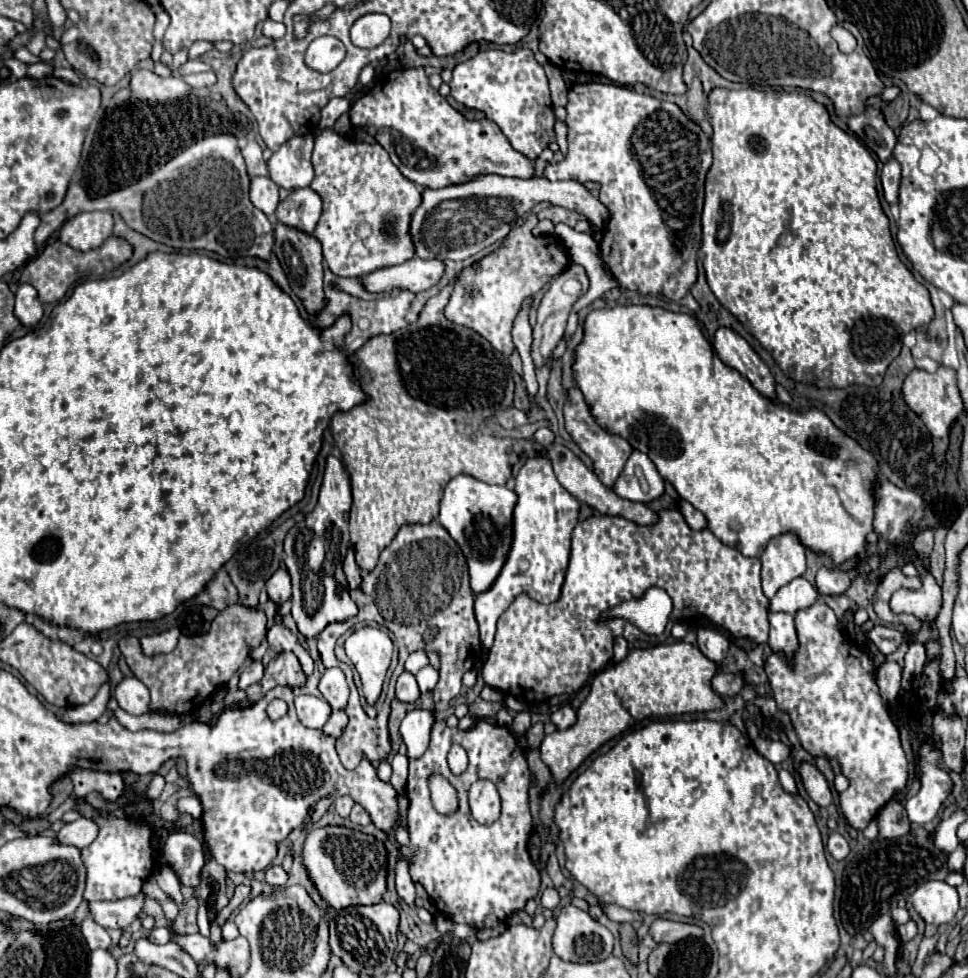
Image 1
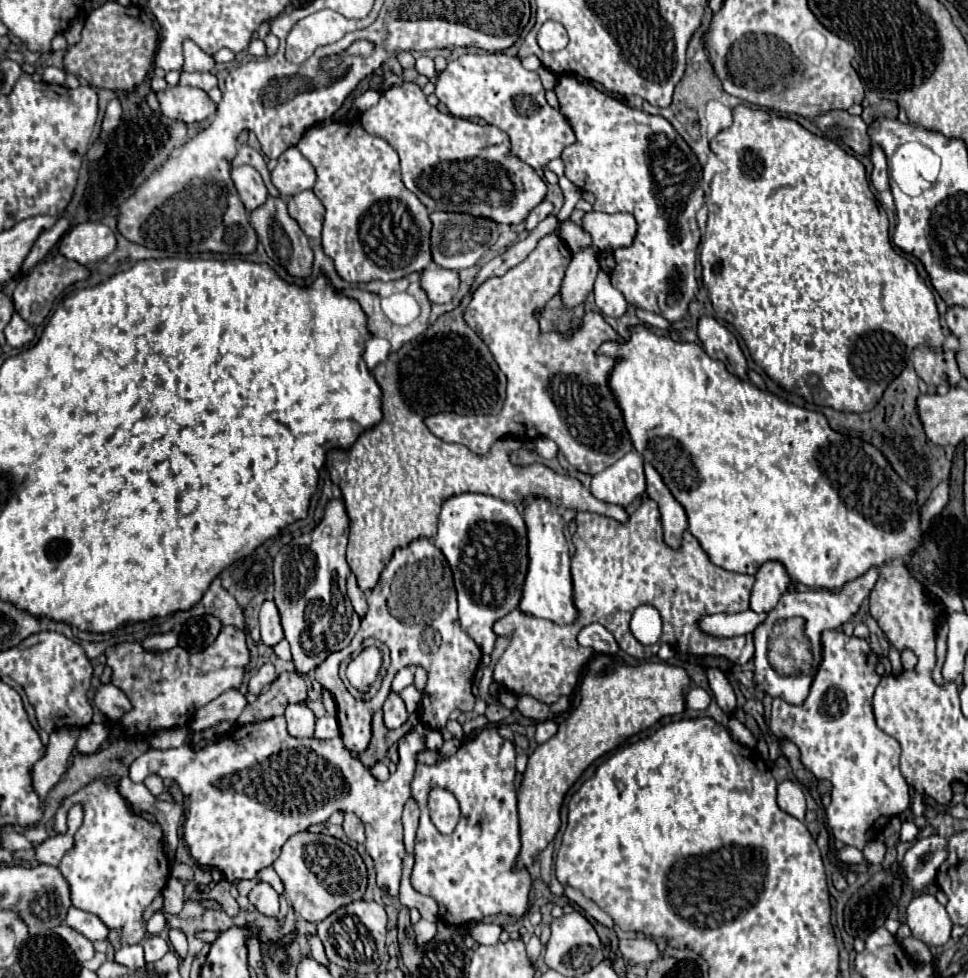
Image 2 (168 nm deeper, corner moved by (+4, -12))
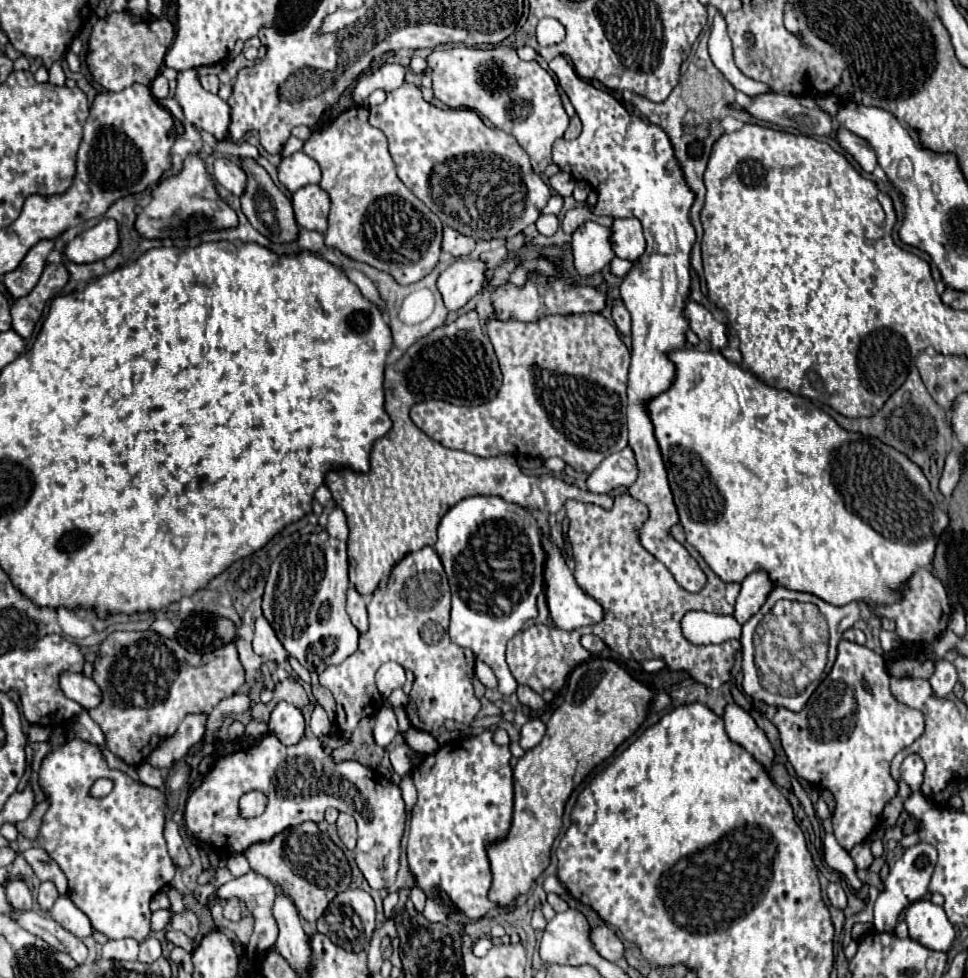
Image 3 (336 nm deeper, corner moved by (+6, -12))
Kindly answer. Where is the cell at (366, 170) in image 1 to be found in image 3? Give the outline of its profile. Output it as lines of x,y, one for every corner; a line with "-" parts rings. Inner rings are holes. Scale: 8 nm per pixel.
353,107
341,113
329,127
311,135
303,151
319,163
323,173
319,185
331,197
331,213
329,213
329,227
325,231
325,245
335,247
357,261
369,263
381,271
391,273
401,285
417,283
435,269
441,255
443,223
397,177
395,163
387,151
387,137
381,133
381,129
369,125
367,107

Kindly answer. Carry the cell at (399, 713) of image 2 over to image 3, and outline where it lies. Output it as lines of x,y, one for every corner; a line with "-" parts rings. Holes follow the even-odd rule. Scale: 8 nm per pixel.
381,709
375,717
375,727
373,727
373,737
375,743
381,747
389,747
391,741
397,735
397,719
391,709

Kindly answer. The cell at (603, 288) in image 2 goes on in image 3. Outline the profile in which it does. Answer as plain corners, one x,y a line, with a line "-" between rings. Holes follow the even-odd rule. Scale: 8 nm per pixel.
613,301
613,321
623,335
631,335
631,317
621,301

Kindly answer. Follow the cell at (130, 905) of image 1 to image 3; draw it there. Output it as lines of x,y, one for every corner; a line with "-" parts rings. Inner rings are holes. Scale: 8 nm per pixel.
59,895
51,909
51,917
67,931
71,931
77,937
89,937
93,933
89,917
75,907
75,903
67,895

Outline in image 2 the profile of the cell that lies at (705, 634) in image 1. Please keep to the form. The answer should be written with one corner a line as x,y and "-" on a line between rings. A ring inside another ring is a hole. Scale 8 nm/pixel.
707,667
707,679
709,679
709,685
711,685
713,693
715,693
717,705
723,711
733,713
735,711
735,693
733,693
733,687
731,687
729,679
725,677
725,673
721,669

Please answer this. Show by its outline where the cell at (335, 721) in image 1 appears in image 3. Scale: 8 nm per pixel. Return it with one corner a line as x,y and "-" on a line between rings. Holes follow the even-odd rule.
315,705
313,715
311,715
311,731
315,735
323,735
323,733
329,733
329,729
331,729
331,721
327,719
325,709
319,707
319,705

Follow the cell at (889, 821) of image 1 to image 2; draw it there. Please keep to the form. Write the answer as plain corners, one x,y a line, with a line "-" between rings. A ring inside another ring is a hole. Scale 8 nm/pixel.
881,835
881,841
871,841
865,849
863,849
863,855
869,863
881,863
883,857
885,857
885,841
883,841
883,835

